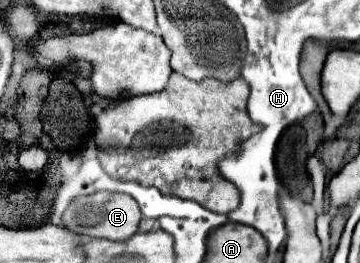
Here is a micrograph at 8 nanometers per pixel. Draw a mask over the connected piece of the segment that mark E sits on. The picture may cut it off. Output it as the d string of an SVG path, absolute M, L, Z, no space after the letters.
M95 192L91 196L81 196L81 198L73 200L63 216L63 224L65 224L65 228L69 228L75 234L81 234L85 238L127 240L137 232L141 218L143 218L143 214L139 210L139 204L131 196L115 194L115 192Z

